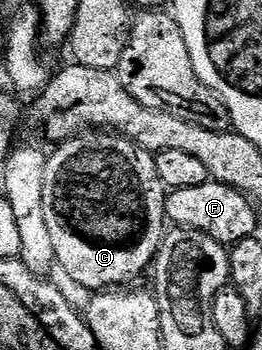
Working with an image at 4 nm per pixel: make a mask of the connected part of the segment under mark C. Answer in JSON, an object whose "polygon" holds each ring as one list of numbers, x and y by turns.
{"polygon":[[95,129,90,133,73,135,62,140,55,152,47,155,45,169,45,225,53,245,55,263,65,269,90,293,104,289,119,289,130,279,135,279,143,270,150,268,159,252,165,234,168,192,161,177,157,177,155,155,141,149,122,135,104,133]]}

